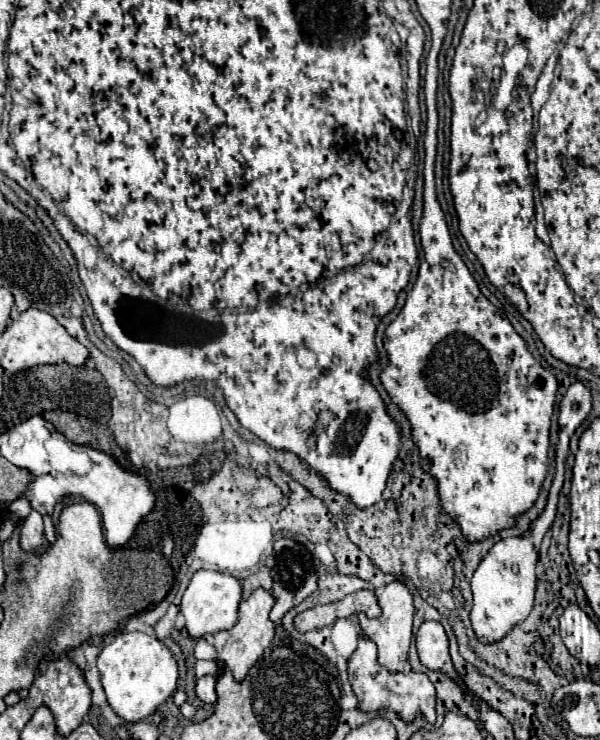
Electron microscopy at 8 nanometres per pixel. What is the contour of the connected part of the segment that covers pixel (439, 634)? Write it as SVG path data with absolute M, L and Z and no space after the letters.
M424 622L416 632L416 650L420 662L428 670L452 676L452 662L448 654L448 636L440 622Z

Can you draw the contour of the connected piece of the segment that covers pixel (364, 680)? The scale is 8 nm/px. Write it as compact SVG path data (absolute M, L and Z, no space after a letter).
M360 638L356 652L348 660L348 680L358 698L358 708L364 712L376 710L394 710L406 724L414 722L416 716L426 718L426 722L434 724L436 720L436 690L426 674L388 674L376 660L376 644L368 638Z

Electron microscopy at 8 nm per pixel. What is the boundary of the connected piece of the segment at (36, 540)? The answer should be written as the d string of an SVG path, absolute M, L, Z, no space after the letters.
M32 510L20 526L20 546L32 554L40 554L44 548L44 524L36 510Z

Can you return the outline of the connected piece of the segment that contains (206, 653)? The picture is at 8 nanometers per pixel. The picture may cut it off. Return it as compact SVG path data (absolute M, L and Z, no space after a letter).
M206 636L196 642L196 650L194 650L196 660L214 660L216 658L216 648L212 642L214 642L214 636Z

